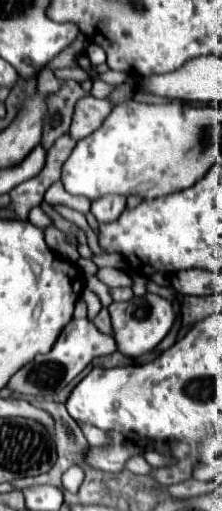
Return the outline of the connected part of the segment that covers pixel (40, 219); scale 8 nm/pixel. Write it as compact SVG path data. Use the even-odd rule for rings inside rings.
M33 208L33 210L29 212L29 222L33 222L33 224L35 224L35 226L39 226L39 228L45 228L45 226L49 226L49 224L51 224L49 216L47 216L41 208Z

